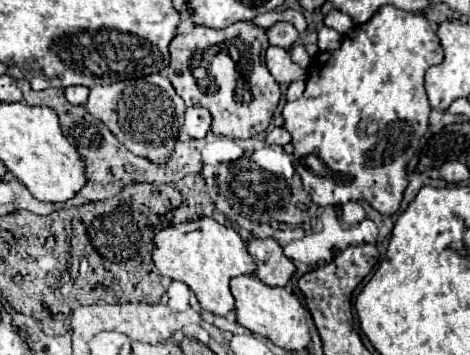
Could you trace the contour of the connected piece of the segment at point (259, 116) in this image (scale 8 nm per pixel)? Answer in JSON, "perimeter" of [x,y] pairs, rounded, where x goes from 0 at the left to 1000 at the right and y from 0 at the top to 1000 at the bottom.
{"perimeter":[[[498,62],[477,85],[413,73],[362,118],[353,220],[391,276],[396,299],[434,299],[447,310],[447,372],[485,389],[536,389],[570,361],[596,282],[591,231],[562,180],[566,135],[566,79],[536,62]]]}

